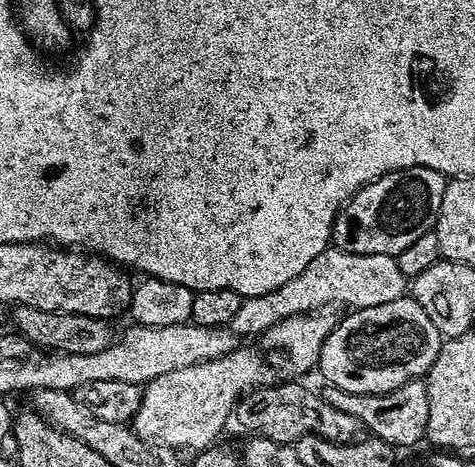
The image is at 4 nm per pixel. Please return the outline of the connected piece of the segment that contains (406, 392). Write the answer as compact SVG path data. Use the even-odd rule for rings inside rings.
M413 378L408 384L400 384L400 388L383 394L353 394L332 385L327 385L325 389L324 397L328 404L332 404L332 408L340 408L340 412L356 416L356 420L360 420L373 437L379 438L393 448L414 446L426 438L428 388L422 378Z

